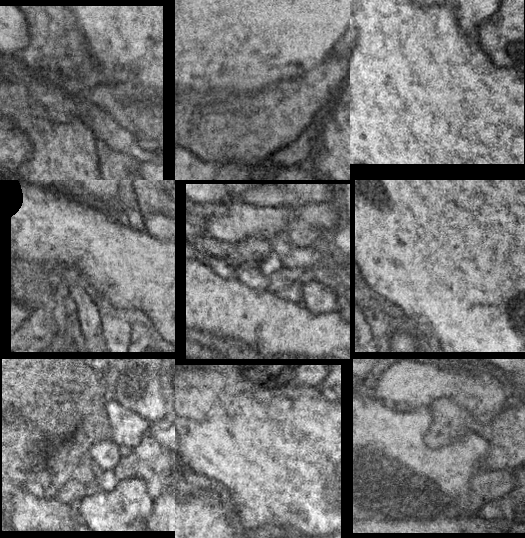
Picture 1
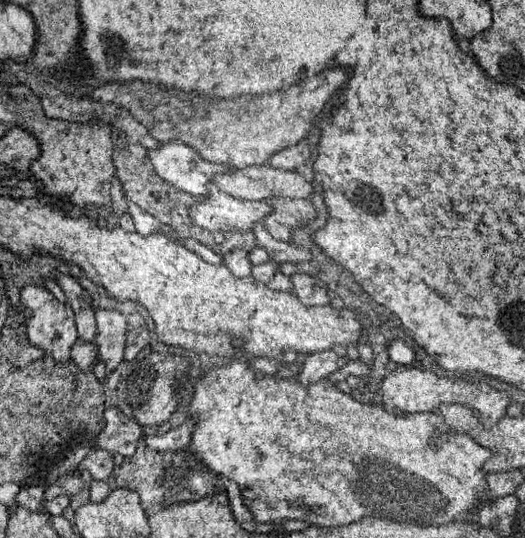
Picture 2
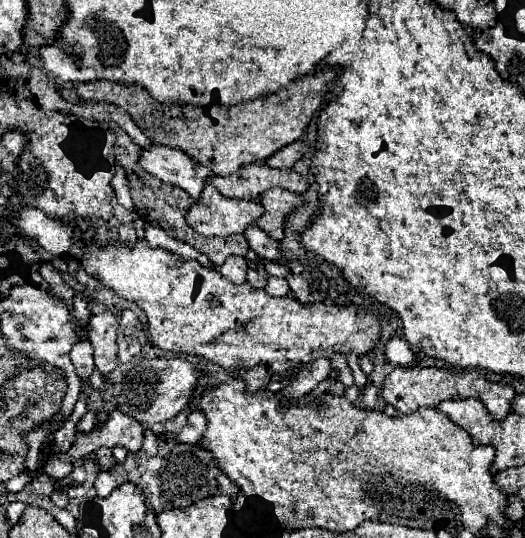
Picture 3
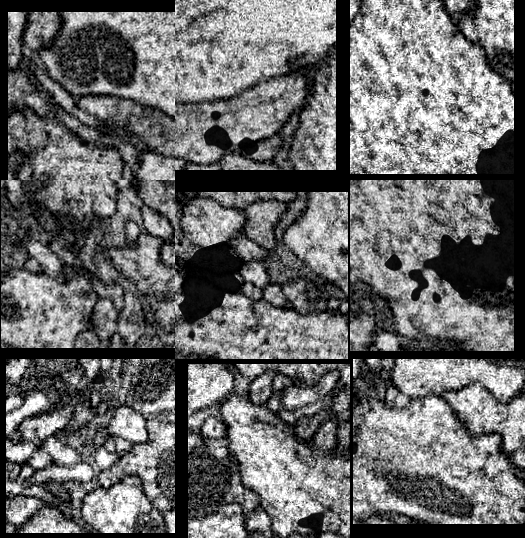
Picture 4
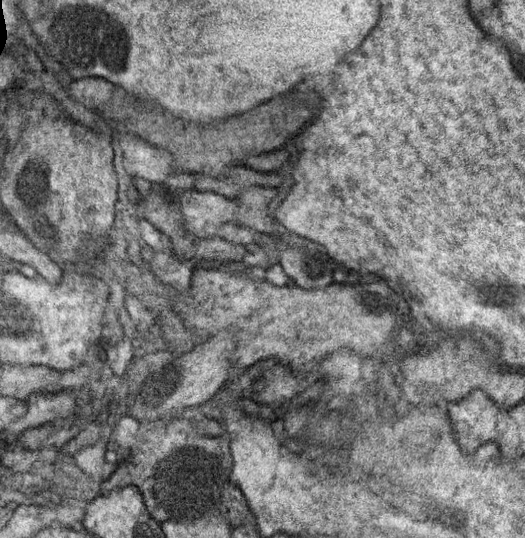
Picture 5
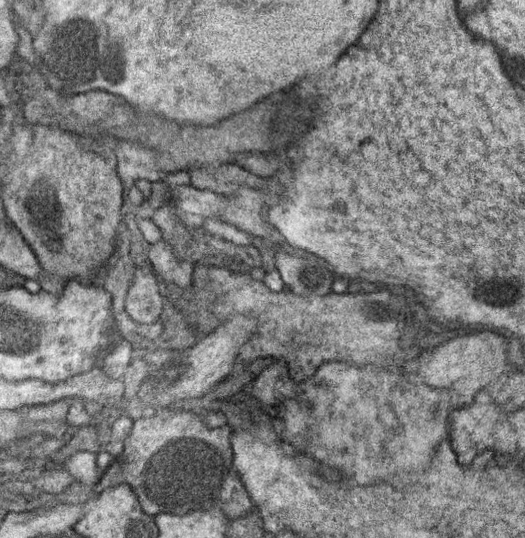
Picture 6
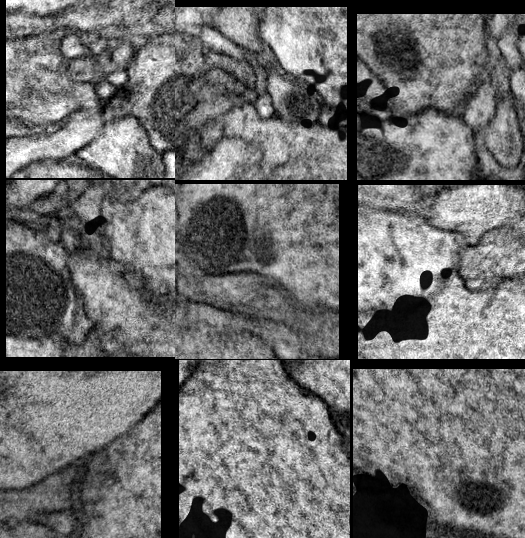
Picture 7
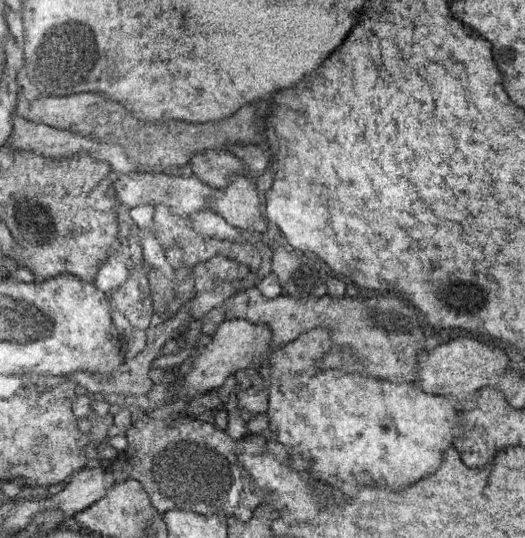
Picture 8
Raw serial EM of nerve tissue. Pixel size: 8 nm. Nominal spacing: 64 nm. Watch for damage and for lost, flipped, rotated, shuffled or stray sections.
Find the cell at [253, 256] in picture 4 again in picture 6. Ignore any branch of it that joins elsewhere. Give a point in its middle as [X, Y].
[223, 230]

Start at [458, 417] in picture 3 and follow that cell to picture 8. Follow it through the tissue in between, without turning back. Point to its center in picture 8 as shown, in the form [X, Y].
[495, 423]

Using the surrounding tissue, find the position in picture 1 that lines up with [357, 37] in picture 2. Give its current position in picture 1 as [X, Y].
[355, 16]

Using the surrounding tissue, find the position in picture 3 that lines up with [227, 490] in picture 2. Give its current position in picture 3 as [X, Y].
[229, 488]

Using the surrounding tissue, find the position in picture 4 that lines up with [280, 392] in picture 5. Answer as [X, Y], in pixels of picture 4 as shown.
[290, 402]

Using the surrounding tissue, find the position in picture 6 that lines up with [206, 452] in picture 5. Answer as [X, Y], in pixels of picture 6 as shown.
[204, 444]

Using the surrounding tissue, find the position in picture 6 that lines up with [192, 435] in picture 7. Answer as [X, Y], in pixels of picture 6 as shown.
[369, 95]

